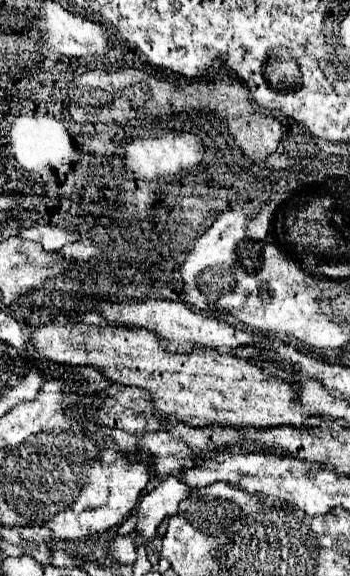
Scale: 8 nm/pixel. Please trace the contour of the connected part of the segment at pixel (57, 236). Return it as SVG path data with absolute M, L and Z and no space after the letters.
M38 225L38 227L30 227L30 229L22 229L18 233L18 237L26 239L26 241L36 241L44 247L44 251L60 251L66 243L74 243L76 235L70 233L68 229L60 229L60 227L50 227L50 225Z

